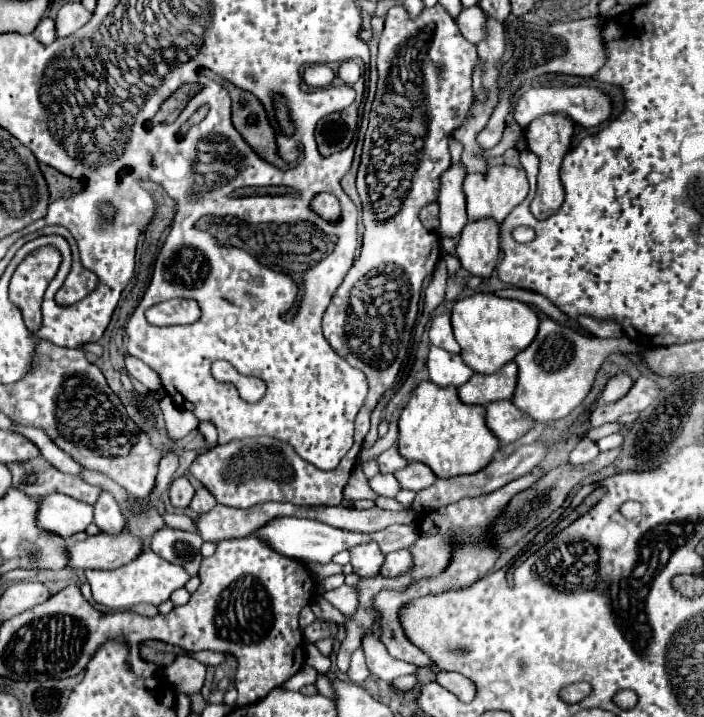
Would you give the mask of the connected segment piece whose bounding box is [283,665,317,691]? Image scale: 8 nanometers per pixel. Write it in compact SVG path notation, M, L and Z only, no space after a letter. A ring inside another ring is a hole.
M305 665L299 673L295 673L283 687L289 689L289 691L299 691L303 685L311 685L315 683L315 677L317 677L317 671L309 665Z

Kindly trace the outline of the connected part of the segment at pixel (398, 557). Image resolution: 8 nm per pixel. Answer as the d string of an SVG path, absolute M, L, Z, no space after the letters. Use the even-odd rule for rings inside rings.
M401 549L401 553L389 553L385 557L385 565L381 569L383 577L399 577L413 569L413 555L407 549Z

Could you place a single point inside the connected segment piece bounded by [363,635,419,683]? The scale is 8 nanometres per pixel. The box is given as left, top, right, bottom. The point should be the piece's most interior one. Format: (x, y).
(380, 663)

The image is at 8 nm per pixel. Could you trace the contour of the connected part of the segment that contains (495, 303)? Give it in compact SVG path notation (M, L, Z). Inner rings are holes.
M475 293L455 301L451 323L465 363L475 373L495 373L495 369L501 369L505 363L513 361L517 353L531 345L537 335L539 317L535 307L523 301L505 299L495 293Z

